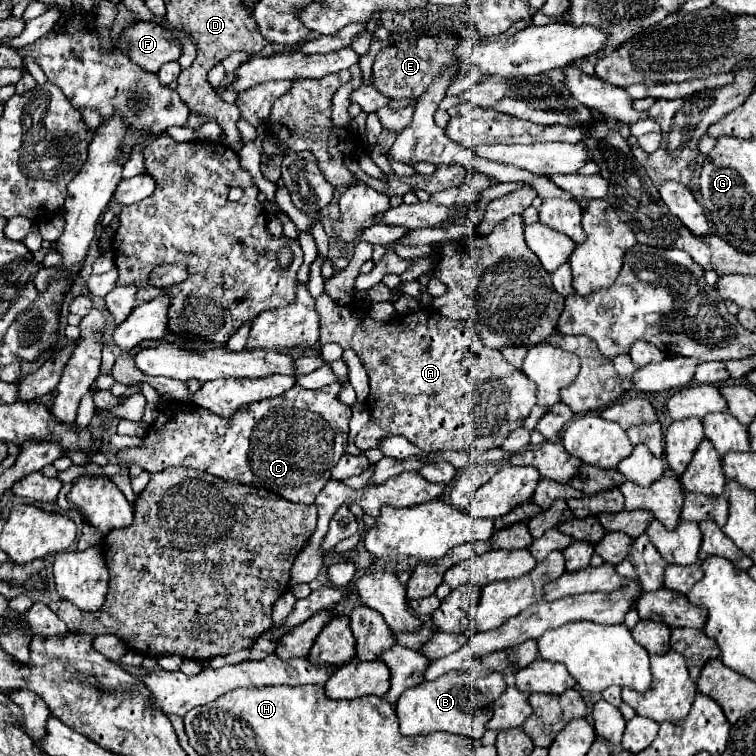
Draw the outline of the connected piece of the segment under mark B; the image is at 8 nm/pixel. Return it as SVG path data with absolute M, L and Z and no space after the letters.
M449 672L433 682L421 682L417 688L407 688L397 700L395 712L401 722L403 736L419 736L429 732L455 732L479 740L485 734L485 724L493 714L493 704L505 690L507 682L501 674L473 676L471 672Z

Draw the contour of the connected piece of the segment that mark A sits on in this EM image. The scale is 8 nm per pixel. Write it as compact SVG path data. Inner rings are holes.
M323 292L315 300L317 314L321 318L321 340L319 348L305 348L295 350L287 348L287 354L297 358L305 356L319 356L321 348L329 342L337 342L341 348L351 348L361 358L369 374L371 394L367 398L367 408L371 418L377 424L367 424L355 438L355 444L361 450L377 448L379 440L391 434L405 436L411 444L421 448L423 452L445 452L445 450L463 450L463 448L477 448L479 452L491 450L501 444L507 434L523 424L529 416L531 408L535 406L535 384L513 364L509 364L499 350L487 348L481 344L477 330L469 322L455 322L449 320L437 310L421 308L417 312L393 318L389 322L379 322L371 318L369 310L349 302L341 304L335 302L327 292Z

